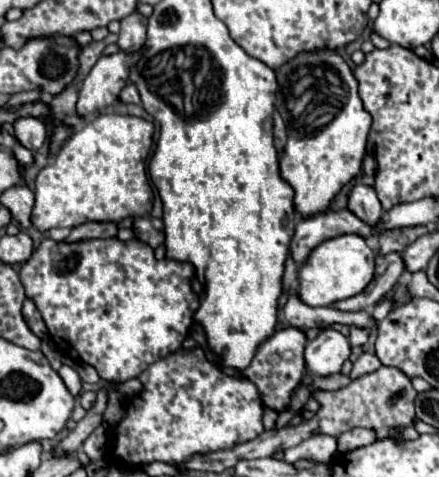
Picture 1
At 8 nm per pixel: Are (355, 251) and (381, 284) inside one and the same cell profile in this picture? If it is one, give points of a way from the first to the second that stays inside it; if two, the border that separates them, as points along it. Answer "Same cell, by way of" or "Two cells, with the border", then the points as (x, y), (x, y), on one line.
Two cells, with the border (333, 306), (338, 301), (354, 297), (354, 295), (362, 293), (366, 289), (374, 278), (379, 257)

